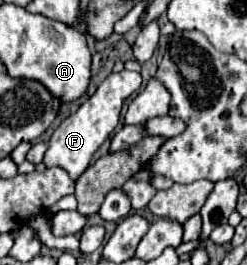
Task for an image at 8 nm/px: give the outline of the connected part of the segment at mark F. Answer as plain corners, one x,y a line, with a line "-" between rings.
122,70
118,74
110,74
98,86
98,90
74,114
70,114
54,130
54,134
50,138
50,148
46,150
46,156
44,156
44,164
48,168
60,166
60,168
64,168
70,174
72,180
76,180
88,168
94,152
106,142
106,138
118,126
118,122
120,122
120,110
124,106
124,100
128,96
132,96
140,86
142,86
142,76
138,72

